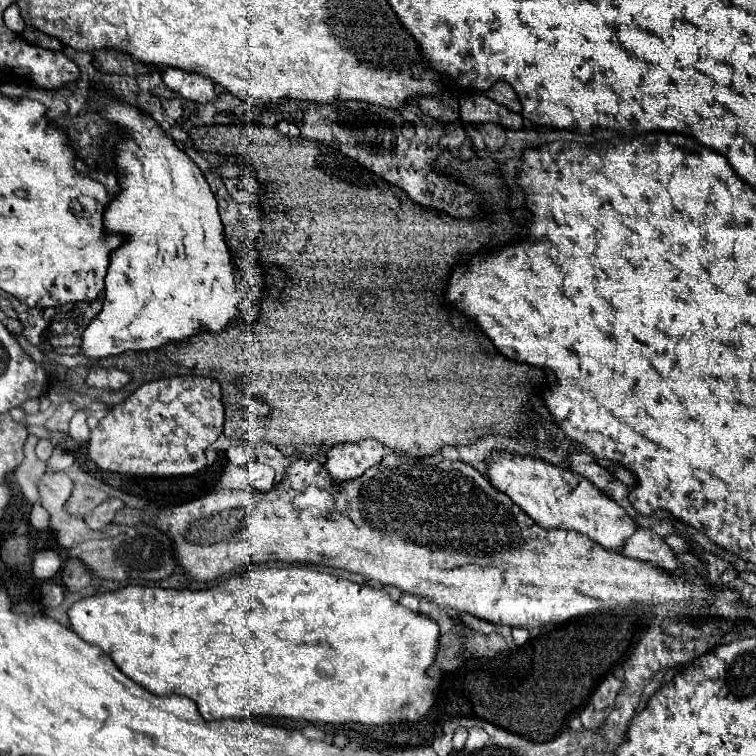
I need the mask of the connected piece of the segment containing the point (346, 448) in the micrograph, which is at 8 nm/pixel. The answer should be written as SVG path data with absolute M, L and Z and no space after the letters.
M373 439L357 444L337 444L329 450L325 468L337 482L353 480L385 456L385 448L379 444L381 443Z

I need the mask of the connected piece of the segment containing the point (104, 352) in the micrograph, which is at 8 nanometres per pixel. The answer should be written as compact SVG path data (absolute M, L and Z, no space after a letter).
M91 84L89 100L95 106L95 112L119 126L123 134L111 160L111 172L121 190L105 208L103 224L107 234L119 234L125 240L109 254L103 308L83 332L79 354L89 360L99 360L125 350L153 350L165 342L187 340L201 326L211 332L223 330L239 314L243 292L235 282L231 256L223 240L217 200L203 172L175 146L173 138L161 130L149 112L107 94L103 84Z

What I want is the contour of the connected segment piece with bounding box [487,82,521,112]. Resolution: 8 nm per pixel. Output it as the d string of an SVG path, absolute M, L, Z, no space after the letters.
M497 82L495 88L491 88L487 92L487 98L503 104L505 108L509 108L513 112L521 112L521 104L517 100L517 94L515 94L515 90L507 82Z

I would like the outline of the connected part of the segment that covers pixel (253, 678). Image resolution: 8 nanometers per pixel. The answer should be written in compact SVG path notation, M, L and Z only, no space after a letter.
M255 568L247 578L229 578L215 588L205 590L169 590L159 586L125 586L113 592L95 594L89 598L83 598L75 602L69 608L69 622L71 630L81 636L91 646L99 646L113 662L115 666L131 678L135 684L143 686L145 690L151 690L157 696L185 696L191 698L203 716L203 720L225 720L226 718L247 719L250 717L270 716L271 718L293 718L293 720L307 720L307 722L325 722L325 724L347 724L347 722L359 722L367 726L381 726L387 722L399 722L399 720L421 720L435 700L435 688L437 682L427 678L425 670L435 660L437 650L437 638L439 638L439 626L435 620L427 616L413 614L411 610L403 608L401 604L395 604L385 590L375 590L365 584L353 584L349 580L337 578L333 574L317 572L311 568L269 568L261 570Z

